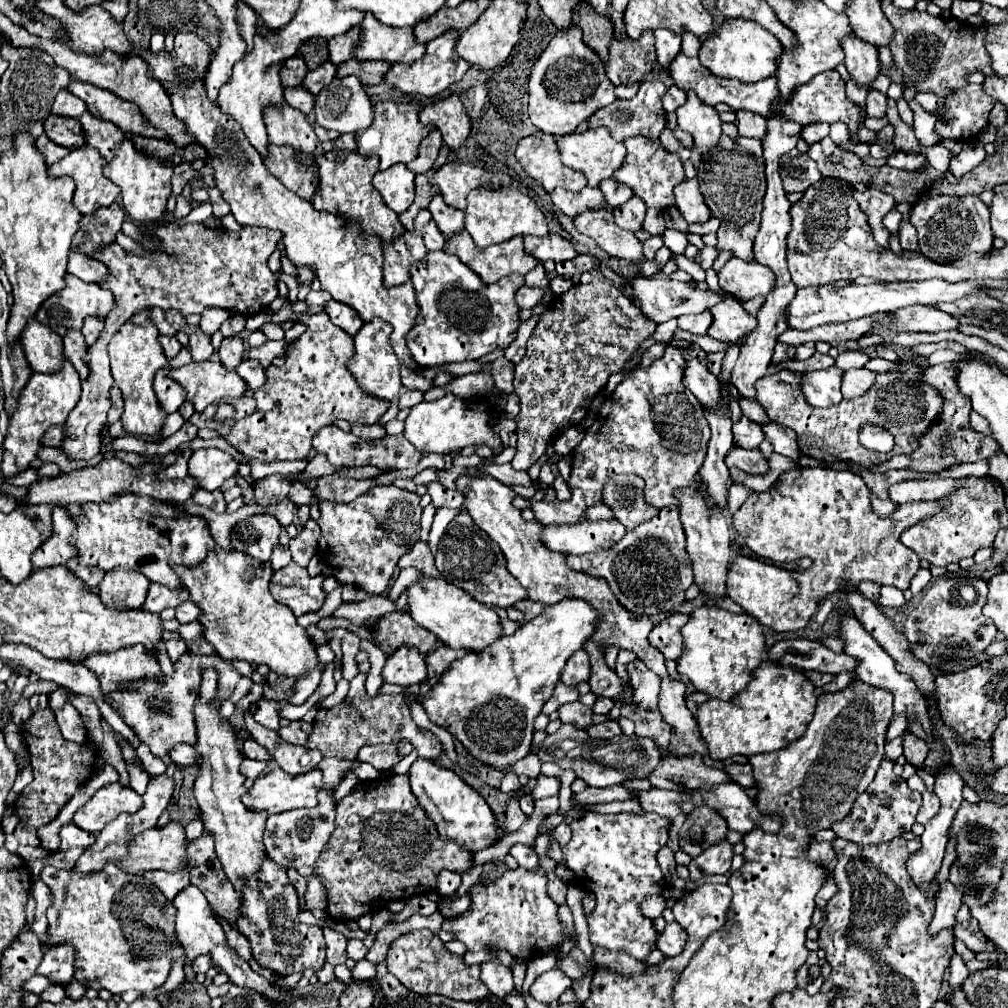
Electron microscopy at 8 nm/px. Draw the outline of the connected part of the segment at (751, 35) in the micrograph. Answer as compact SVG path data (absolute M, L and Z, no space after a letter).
M727 20L723 24L723 28L713 32L701 44L699 60L715 76L737 78L743 84L753 84L753 82L765 80L777 72L781 54L783 54L781 42L771 32L761 28L759 24L749 22L749 20Z

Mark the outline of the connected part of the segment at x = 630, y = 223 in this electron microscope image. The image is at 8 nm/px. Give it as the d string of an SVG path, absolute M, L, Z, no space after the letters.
M633 196L627 204L615 208L613 216L615 216L615 224L619 224L625 230L631 232L639 232L643 228L643 220L645 220L645 204L643 200L639 200L639 196Z

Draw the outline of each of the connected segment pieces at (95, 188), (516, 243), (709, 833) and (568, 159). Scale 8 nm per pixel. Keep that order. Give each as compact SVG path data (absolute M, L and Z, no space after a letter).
M91 146L71 150L63 160L49 168L51 178L71 176L75 182L75 206L81 214L91 214L101 206L111 206L119 188L103 176L105 158Z
M461 232L461 234L455 234L455 236L445 244L445 252L455 254L463 264L467 264L475 274L479 274L485 284L499 282L499 278L511 276L511 274L521 274L521 276L525 276L529 270L533 270L533 268L539 264L531 254L525 252L525 248L523 248L523 238L521 238L521 236L515 236L515 238L511 238L509 242L495 244L495 246L491 246L491 248L479 248L479 246L475 246L475 242L471 240L471 236L469 236L467 232Z
M701 804L691 816L687 816L683 828L679 830L679 844L681 850L695 858L699 852L709 848L709 844L715 844L715 840L723 840L725 834L727 820L717 810Z
M593 128L593 130L587 130L583 134L567 134L567 136L561 136L557 140L559 140L557 146L561 152L563 164L567 164L573 170L583 172L587 178L587 186L599 186L601 180L611 178L621 168L621 164L625 160L623 144L615 142L611 138L611 134L607 132L607 128Z

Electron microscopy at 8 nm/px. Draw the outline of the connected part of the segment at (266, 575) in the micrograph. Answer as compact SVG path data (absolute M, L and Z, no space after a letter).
M215 548L203 564L195 567L171 564L183 584L187 586L191 600L203 610L199 622L205 626L205 640L211 642L221 658L237 658L255 666L267 664L275 674L289 678L305 678L315 668L325 672L327 664L319 660L317 646L301 628L285 604L279 604L271 592L271 564L259 564L245 552L225 552Z

